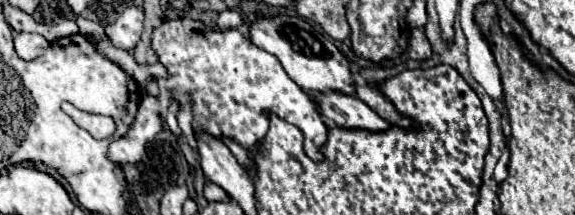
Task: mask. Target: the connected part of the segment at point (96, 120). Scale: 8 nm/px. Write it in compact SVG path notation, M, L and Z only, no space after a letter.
M65 103L63 105L63 111L83 129L87 129L95 139L107 139L115 133L115 121L111 117L105 117L105 115L89 115L89 113L83 113L79 109L75 109L73 105Z

